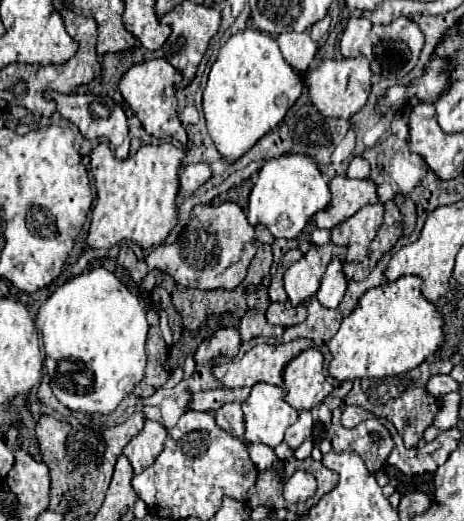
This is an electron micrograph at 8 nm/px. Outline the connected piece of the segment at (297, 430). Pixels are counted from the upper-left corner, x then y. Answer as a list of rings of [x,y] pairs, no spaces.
[[[300,411],[296,423],[292,423],[288,429],[286,429],[286,437],[284,441],[292,447],[292,449],[298,449],[302,445],[304,439],[308,439],[312,435],[312,413],[310,411]]]

